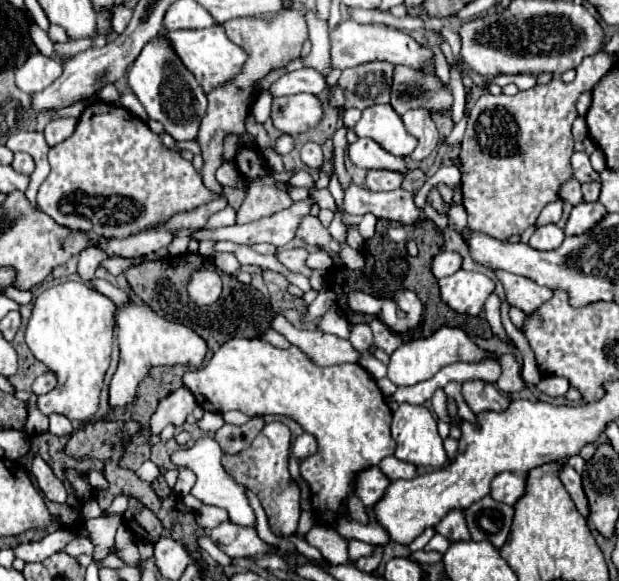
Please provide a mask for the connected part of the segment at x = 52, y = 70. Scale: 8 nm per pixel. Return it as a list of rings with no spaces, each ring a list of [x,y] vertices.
[[[34,54],[16,70],[16,86],[26,94],[36,94],[48,88],[60,74],[62,74],[60,60]]]

